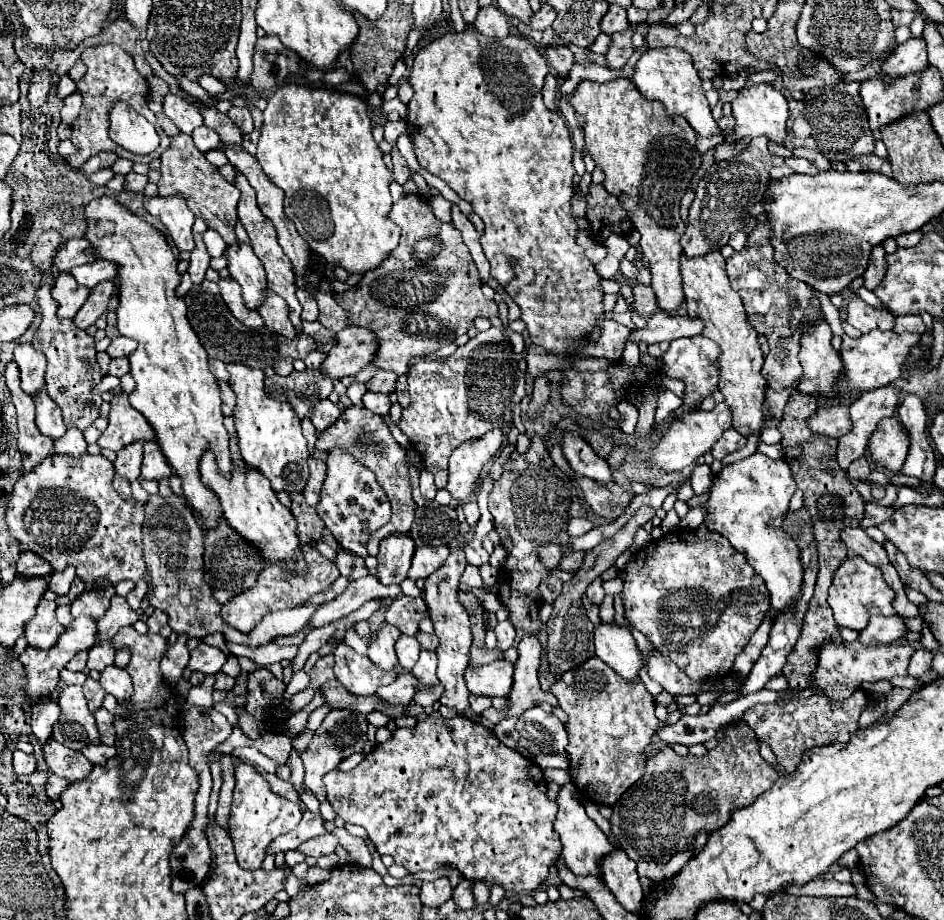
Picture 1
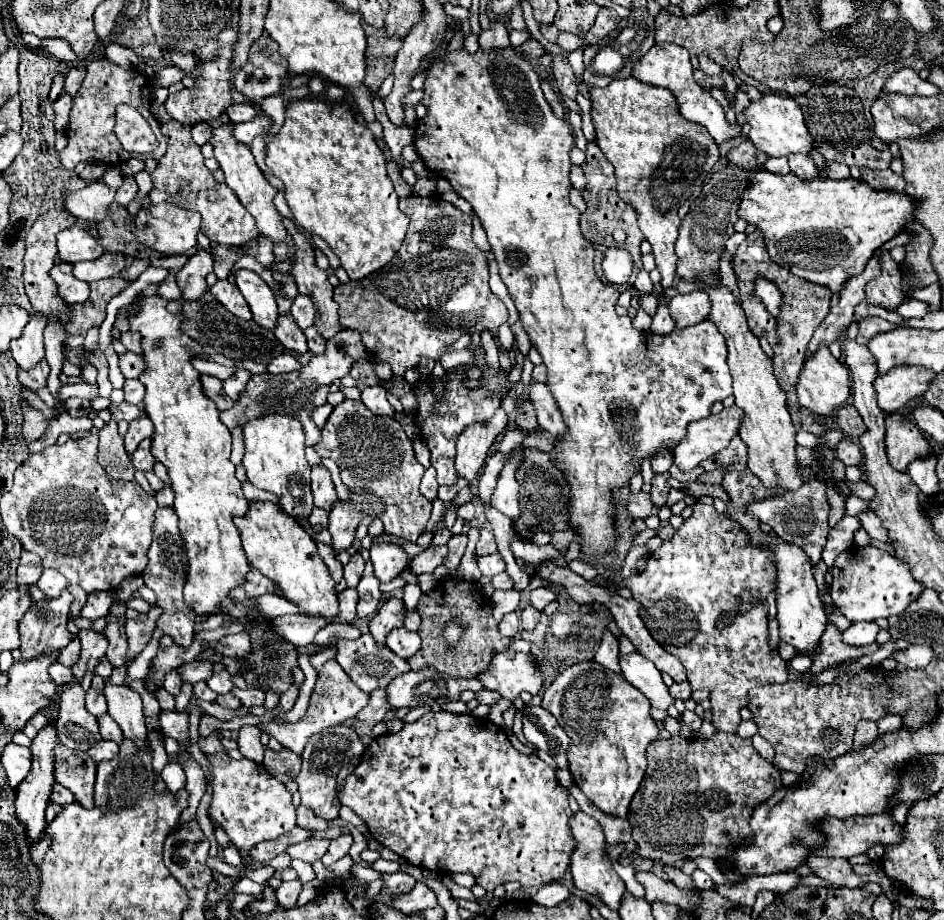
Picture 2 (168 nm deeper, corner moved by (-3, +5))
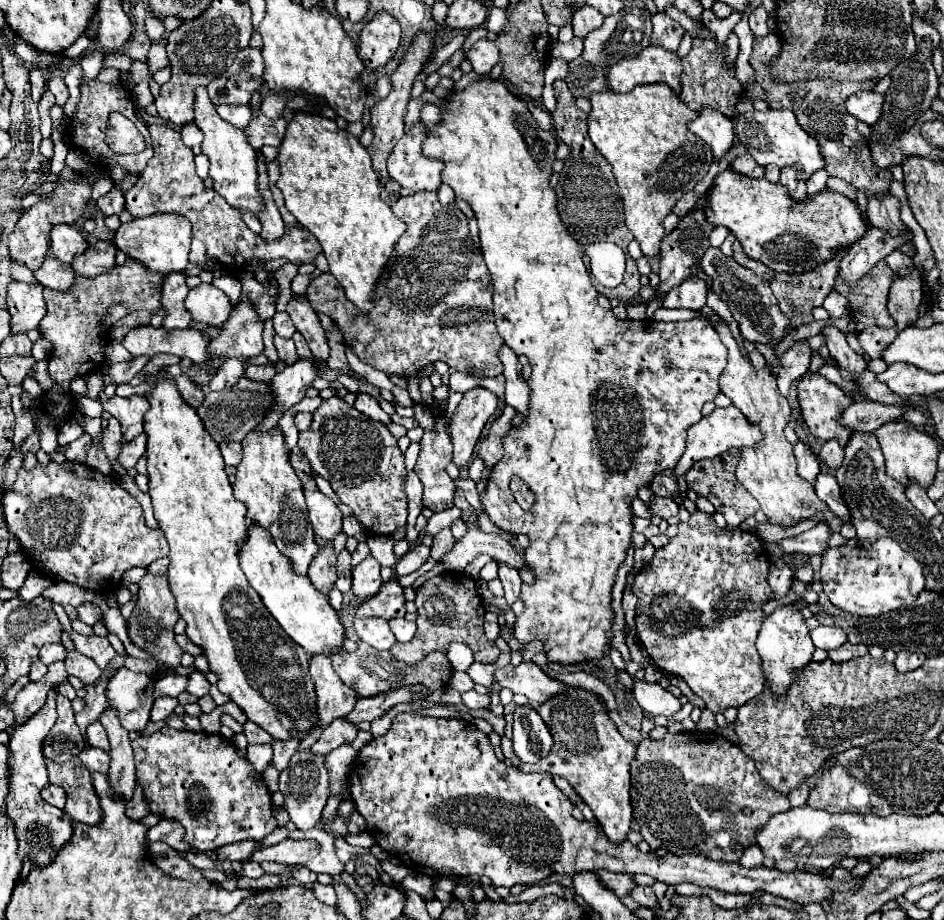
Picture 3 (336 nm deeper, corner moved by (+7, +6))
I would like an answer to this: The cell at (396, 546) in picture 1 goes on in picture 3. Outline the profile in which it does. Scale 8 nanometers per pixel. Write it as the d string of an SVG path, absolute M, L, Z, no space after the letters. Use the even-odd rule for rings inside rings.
M368 555L362 563L358 563L352 571L352 589L358 597L372 597L378 593L382 587L382 577L380 577L380 563Z

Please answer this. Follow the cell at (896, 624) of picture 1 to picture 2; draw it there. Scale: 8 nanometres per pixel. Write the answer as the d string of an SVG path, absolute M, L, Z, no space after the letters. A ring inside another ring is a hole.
M852 622L844 632L842 632L842 642L848 646L866 646L876 640L878 626L874 622Z

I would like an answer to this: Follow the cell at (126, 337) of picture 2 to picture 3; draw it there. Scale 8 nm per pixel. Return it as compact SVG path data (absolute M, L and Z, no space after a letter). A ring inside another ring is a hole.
M136 327L122 339L122 345L134 355L154 357L160 353L172 353L178 357L188 357L192 363L202 363L208 359L206 347L208 337L196 329L164 329L164 327Z

